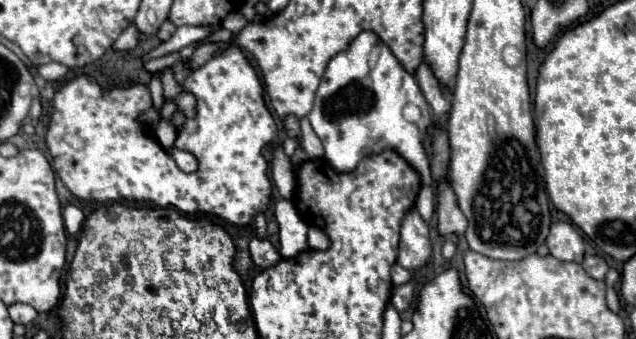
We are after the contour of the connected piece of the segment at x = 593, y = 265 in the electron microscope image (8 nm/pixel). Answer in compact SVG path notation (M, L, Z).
M585 256L585 260L583 260L581 266L585 268L585 272L591 278L597 278L597 280L603 280L605 274L607 274L607 270L609 270L607 262L601 256Z

